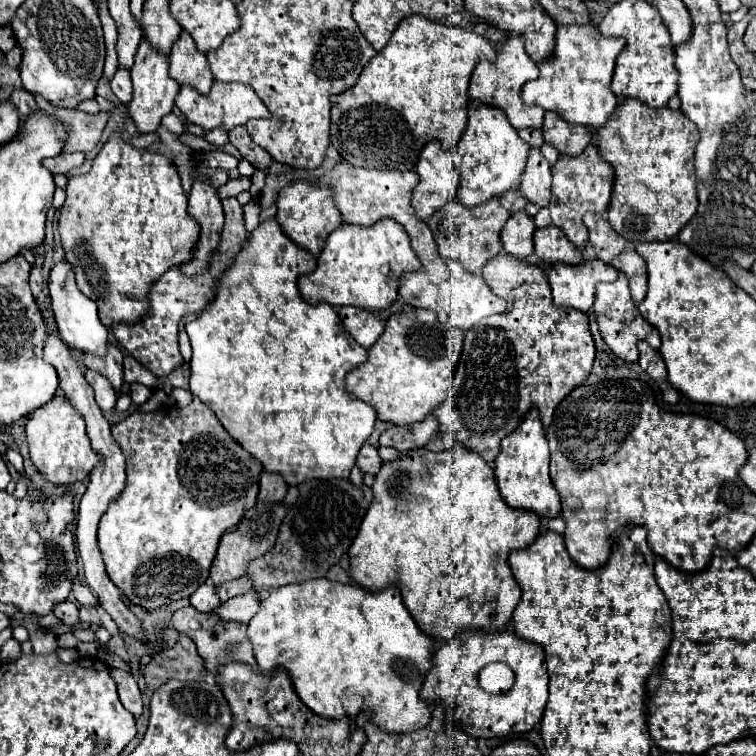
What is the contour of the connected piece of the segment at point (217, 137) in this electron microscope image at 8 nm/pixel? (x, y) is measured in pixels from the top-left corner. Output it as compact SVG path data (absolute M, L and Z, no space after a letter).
M218 127L218 129L212 129L212 131L204 133L204 139L206 139L208 143L216 145L216 147L222 147L222 145L228 143L228 131L224 131L222 127Z

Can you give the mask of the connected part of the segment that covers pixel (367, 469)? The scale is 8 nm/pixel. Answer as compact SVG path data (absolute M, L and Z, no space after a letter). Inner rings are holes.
M366 443L358 453L358 463L356 465L362 469L362 473L376 475L380 471L380 467L382 467L382 459L378 457L378 449Z

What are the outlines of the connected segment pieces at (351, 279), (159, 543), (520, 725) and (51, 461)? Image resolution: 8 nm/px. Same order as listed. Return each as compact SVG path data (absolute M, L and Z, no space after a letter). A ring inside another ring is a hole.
M384 219L372 227L342 225L328 237L324 251L318 257L316 271L300 277L298 289L310 305L354 305L374 313L388 309L396 301L400 275L418 271L420 267L420 259L412 251L408 233L392 219Z
M194 397L194 401L188 407L182 407L182 409L170 409L170 411L160 411L160 413L140 413L140 411L134 411L124 421L112 425L112 437L116 439L116 443L120 445L120 449L122 449L122 453L126 457L126 487L110 503L108 511L102 515L100 525L98 525L98 547L100 547L102 557L104 557L104 563L106 563L106 573L110 575L112 583L132 603L136 603L136 605L140 605L144 609L164 607L170 601L178 601L182 597L190 597L202 583L206 583L208 569L210 569L210 565L212 565L212 561L216 557L216 549L218 549L220 537L226 531L234 529L240 523L244 511L248 511L248 507L252 507L256 503L258 479L260 479L260 473L262 473L262 465L260 465L260 461L256 461L248 451L244 451L228 435L228 431L222 427L222 423L212 413L212 409L208 409L198 397Z
M462 631L452 641L438 647L432 669L420 691L422 699L428 703L446 703L453 712L448 714L446 731L459 728L466 735L476 739L492 737L512 737L532 731L544 713L548 701L548 673L544 665L544 651L534 643L520 641L512 631L502 631L494 635L482 635L480 631ZM488 663L506 663L514 671L514 685L506 693L492 695L480 689L478 673ZM453 717L456 717L453 724Z
M56 395L50 403L46 403L44 407L40 407L30 415L26 423L26 439L28 439L28 451L30 451L34 469L48 483L56 487L68 487L82 481L100 463L100 457L90 447L84 419L66 401L64 395Z

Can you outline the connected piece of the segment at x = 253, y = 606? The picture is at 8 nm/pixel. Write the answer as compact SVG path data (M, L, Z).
M244 593L244 595L238 595L238 597L232 597L228 599L226 603L222 603L220 607L214 609L214 613L220 615L220 619L230 619L230 621L240 621L240 623L248 623L258 607L262 603L262 595L260 593Z

